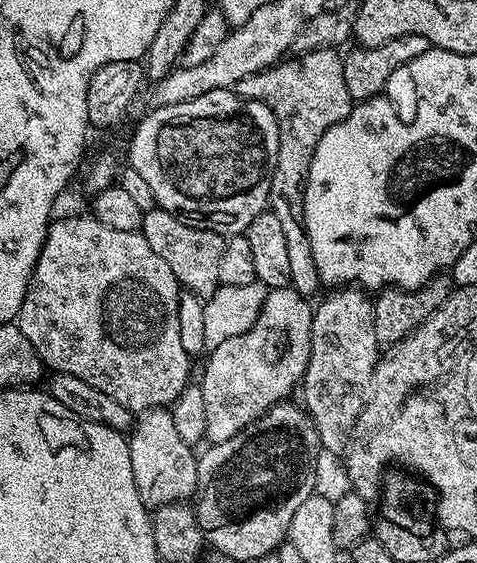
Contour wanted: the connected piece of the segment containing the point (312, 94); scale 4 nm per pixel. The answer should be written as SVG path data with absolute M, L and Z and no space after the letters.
M318 48L295 57L285 58L274 67L242 77L234 88L245 99L257 99L274 113L280 130L278 157L270 181L268 207L278 217L286 237L286 250L290 260L290 285L299 295L312 297L322 284L318 277L318 265L314 265L314 253L310 249L310 237L304 228L304 185L308 181L310 161L322 133L352 112L354 101L350 89L346 89L344 61L339 50Z

